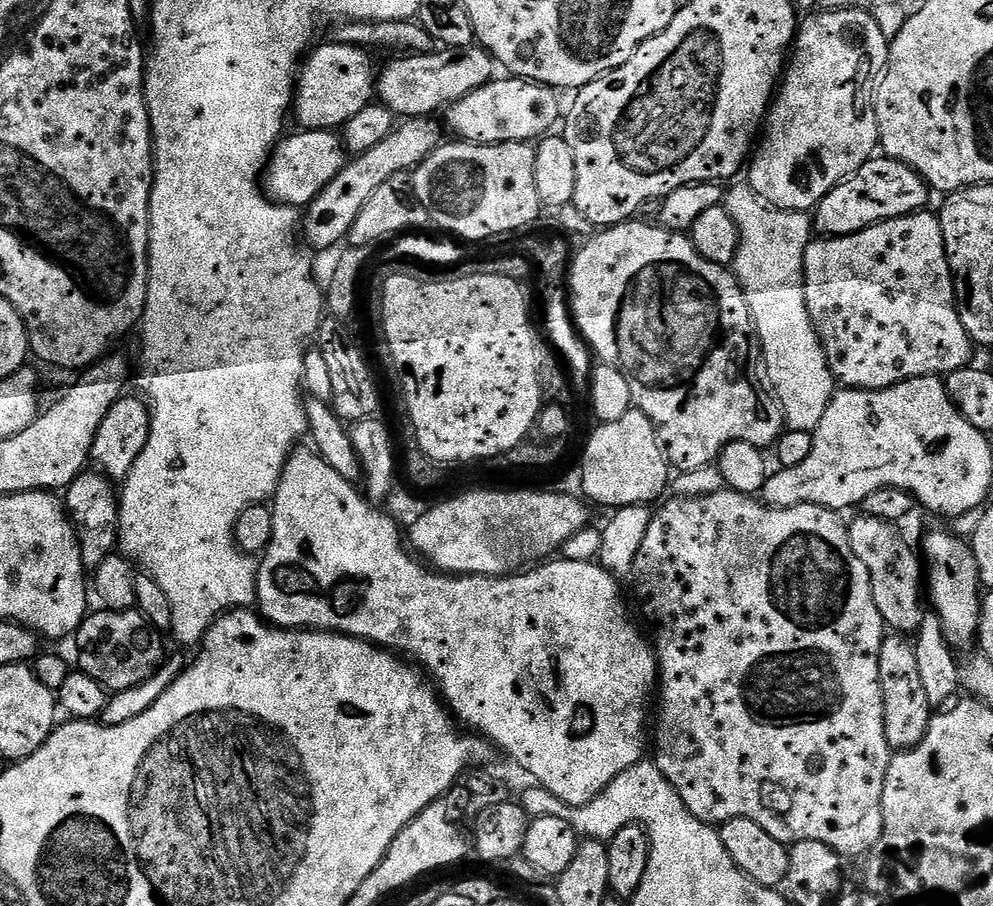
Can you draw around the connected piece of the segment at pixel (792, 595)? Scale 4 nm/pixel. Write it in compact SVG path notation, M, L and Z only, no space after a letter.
M731 490L688 499L668 499L659 505L660 509L653 511L630 575L640 608L645 618L656 627L654 651L658 665L660 713L654 716L654 762L658 770L662 770L666 782L678 790L678 798L686 802L686 810L702 822L719 826L734 818L750 818L750 822L758 822L766 834L778 838L783 844L822 842L841 858L867 857L878 838L882 838L882 790L894 752L886 742L886 726L882 718L884 695L878 674L878 654L882 654L886 625L882 614L878 614L878 606L874 606L870 574L866 574L862 558L858 558L854 546L850 546L846 520L840 517L843 515L839 511L817 504L772 508L759 499Z

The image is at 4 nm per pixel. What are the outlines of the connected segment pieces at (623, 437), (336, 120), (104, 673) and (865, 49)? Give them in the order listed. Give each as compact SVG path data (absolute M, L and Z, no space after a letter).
M633 410L622 414L618 422L596 426L584 448L580 484L584 487L583 495L593 505L601 504L604 508L610 508L609 510L636 505L648 506L652 504L651 500L659 501L670 488L670 465L650 418Z
M329 42L329 44L317 43L305 55L296 82L296 91L294 93L294 120L296 120L301 129L311 130L313 128L326 128L329 130L340 130L346 122L350 122L350 118L354 118L354 114L359 114L362 110L366 110L368 104L373 103L374 97L377 95L376 81L378 79L377 69L372 69L372 60L369 49L356 48L353 44L337 44Z
M107 610L93 611L84 617L80 628L74 634L76 640L76 660L79 671L90 674L94 682L101 684L109 693L115 694L122 690L130 690L130 686L138 686L146 682L160 669L166 659L164 640L161 633L143 616L139 610L130 612L109 612Z
M844 9L842 11L832 12L822 10L819 12L809 13L807 15L809 17L799 23L790 63L787 65L782 77L782 83L775 93L770 105L770 111L766 117L766 135L759 141L758 147L751 157L750 167L746 172L747 183L752 185L754 191L759 194L760 199L765 204L773 208L781 208L787 212L811 213L816 205L822 202L822 198L826 198L826 194L830 190L834 190L834 186L838 186L843 180L848 179L849 176L853 176L866 161L873 159L875 152L872 151L877 151L880 142L880 127L877 122L876 110L876 91L879 88L879 83L883 79L884 73L887 71L890 50L889 37L883 25L877 20L877 17L875 15L872 15L873 17L870 16L865 9Z

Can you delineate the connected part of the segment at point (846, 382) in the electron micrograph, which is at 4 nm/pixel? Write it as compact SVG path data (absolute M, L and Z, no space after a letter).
M921 210L913 212L910 216L899 216L893 220L882 220L878 224L871 224L866 230L855 232L849 236L830 236L827 238L813 239L804 252L804 293L806 294L806 306L812 319L812 325L816 327L816 333L820 335L820 342L824 345L824 352L828 355L828 365L833 377L843 387L861 388L871 392L881 392L883 388L889 388L895 384L906 382L910 378L922 378L923 376L943 377L949 372L959 368L969 367L974 351L974 345L966 326L962 326L960 308L956 304L956 284L952 280L950 262L944 245L944 235L940 225L939 215L931 211Z

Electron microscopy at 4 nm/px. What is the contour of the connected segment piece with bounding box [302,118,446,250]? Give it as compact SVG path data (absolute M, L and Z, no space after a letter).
M408 118L403 121L383 142L378 142L374 150L366 150L366 154L349 159L343 170L314 198L302 216L302 236L313 244L316 250L332 247L347 237L350 226L354 226L354 218L366 206L370 194L378 190L400 172L414 170L427 158L434 149L445 143L445 129L436 118Z

